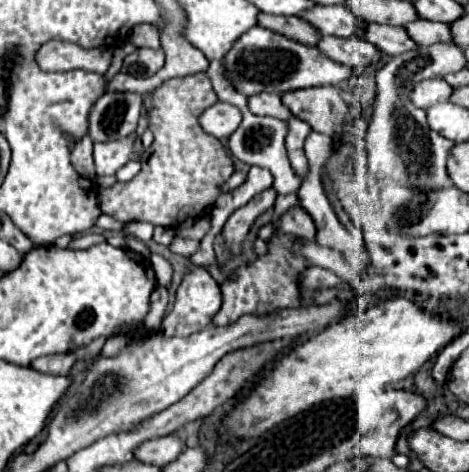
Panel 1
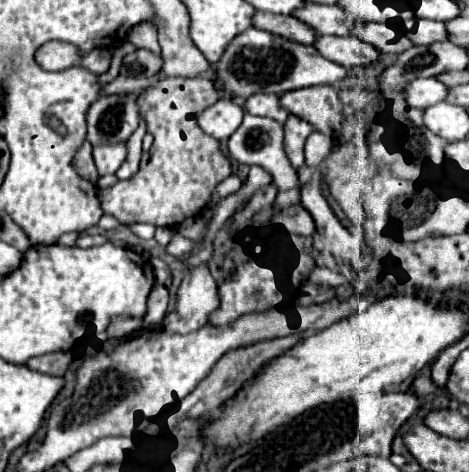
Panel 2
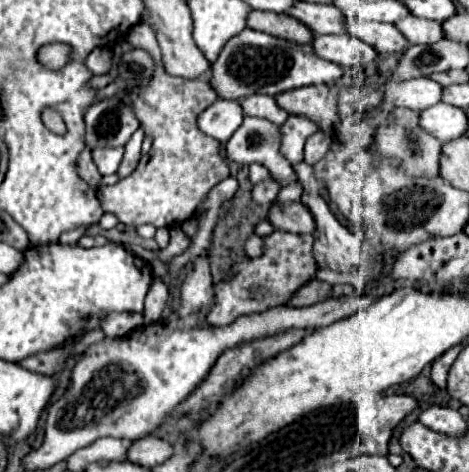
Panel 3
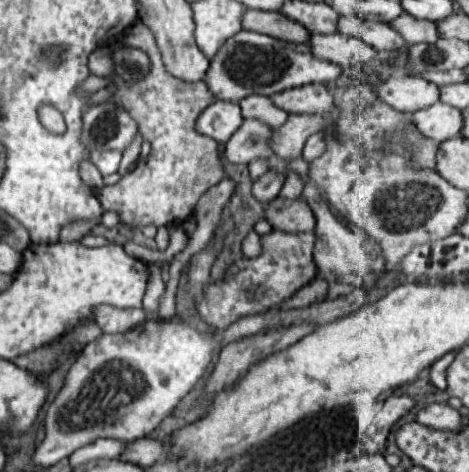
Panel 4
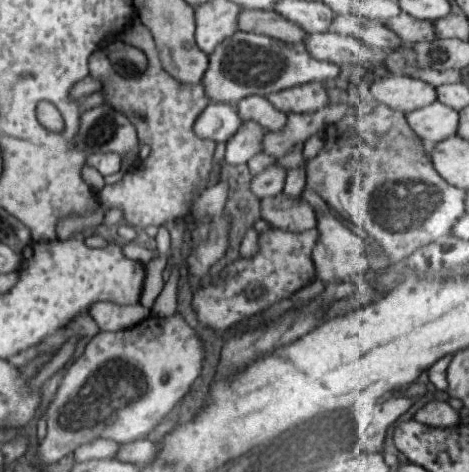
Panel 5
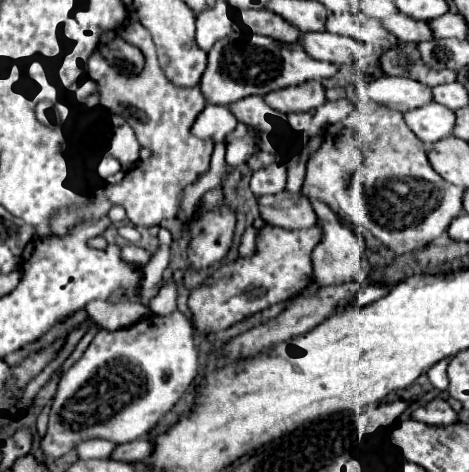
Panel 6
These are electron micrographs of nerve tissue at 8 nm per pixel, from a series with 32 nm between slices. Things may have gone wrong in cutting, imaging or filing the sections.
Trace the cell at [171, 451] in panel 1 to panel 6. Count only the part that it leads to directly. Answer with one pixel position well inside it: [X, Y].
[137, 451]

